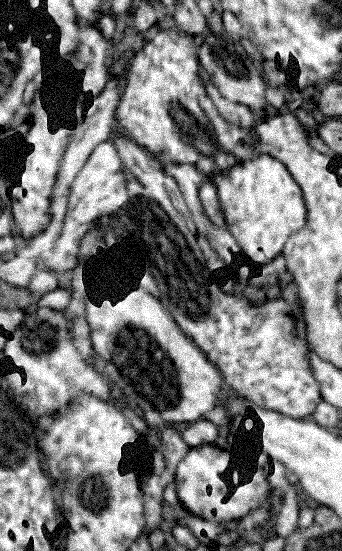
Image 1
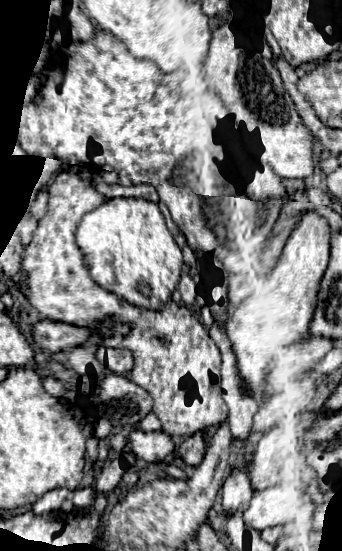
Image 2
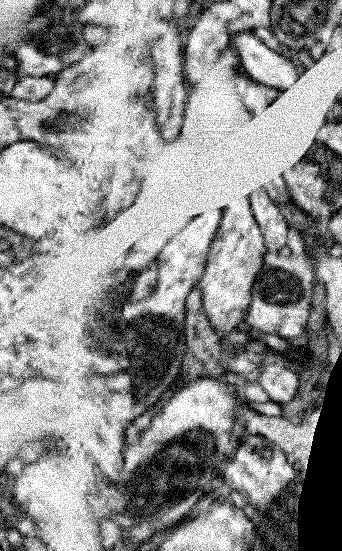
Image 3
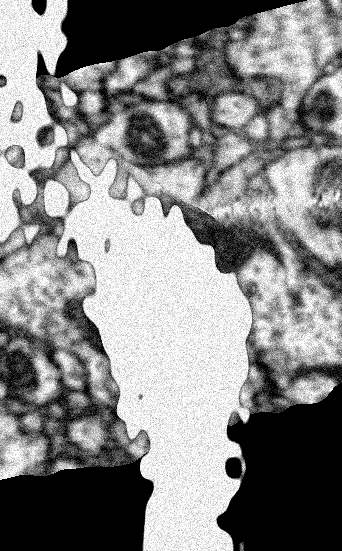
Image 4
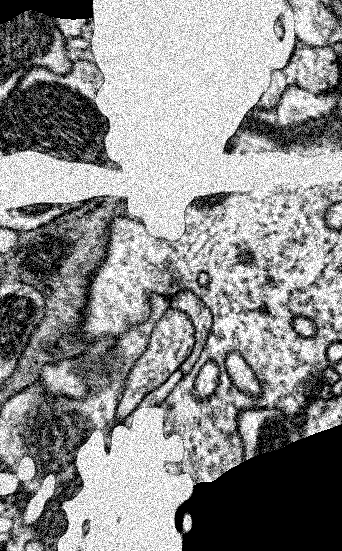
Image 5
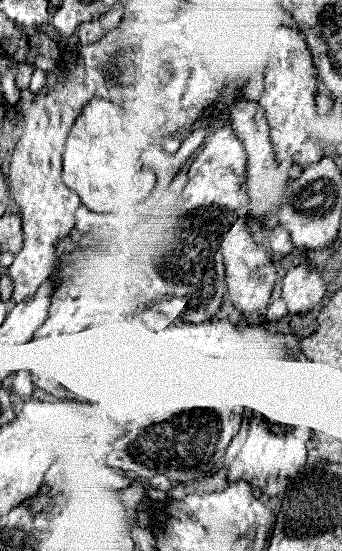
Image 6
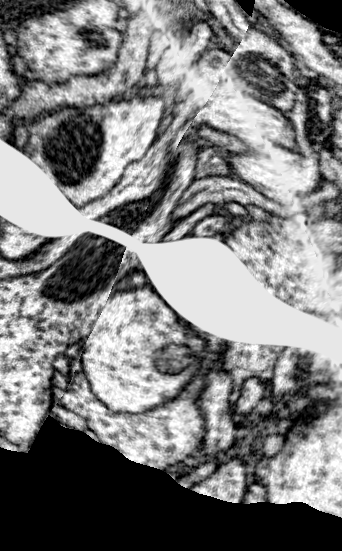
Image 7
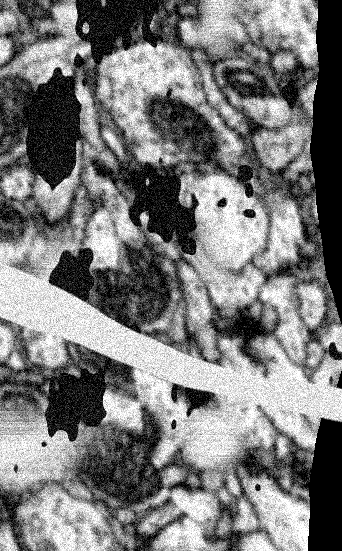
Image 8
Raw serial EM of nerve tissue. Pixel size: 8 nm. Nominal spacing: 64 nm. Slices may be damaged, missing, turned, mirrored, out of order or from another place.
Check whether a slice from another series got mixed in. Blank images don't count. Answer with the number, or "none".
5

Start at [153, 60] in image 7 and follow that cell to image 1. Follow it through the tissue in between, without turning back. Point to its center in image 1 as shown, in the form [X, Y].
[58, 300]

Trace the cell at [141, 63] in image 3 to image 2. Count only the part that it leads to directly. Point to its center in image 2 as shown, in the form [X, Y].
[190, 452]

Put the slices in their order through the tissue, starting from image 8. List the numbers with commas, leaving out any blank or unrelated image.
8, 6, 1, 4, 3, 2, 7

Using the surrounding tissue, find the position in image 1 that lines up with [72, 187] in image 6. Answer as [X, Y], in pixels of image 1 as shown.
[293, 234]

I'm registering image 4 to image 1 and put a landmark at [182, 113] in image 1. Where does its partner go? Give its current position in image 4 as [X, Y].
[68, 310]

